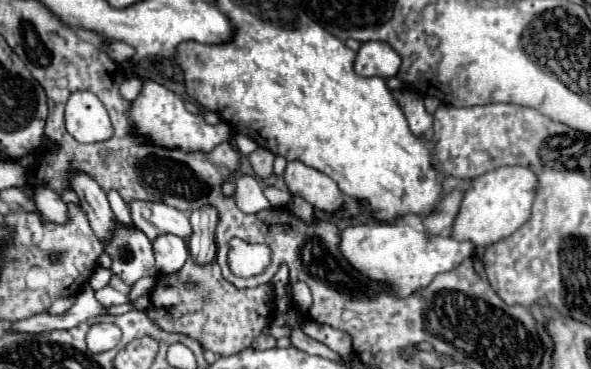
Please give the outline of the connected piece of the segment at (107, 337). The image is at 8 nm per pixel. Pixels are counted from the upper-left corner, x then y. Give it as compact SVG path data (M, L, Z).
M97 323L87 333L87 347L93 353L101 353L113 349L119 343L119 339L121 339L119 327L115 327L113 323Z

